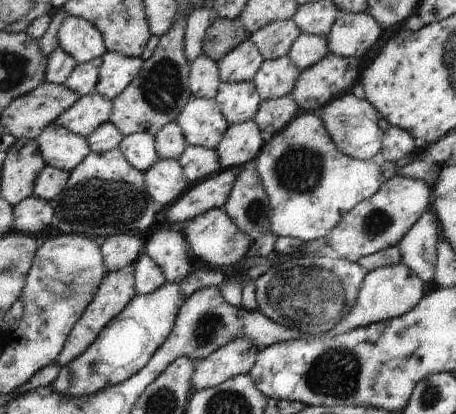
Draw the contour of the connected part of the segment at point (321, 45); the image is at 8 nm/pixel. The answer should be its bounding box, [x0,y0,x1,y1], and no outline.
[288,33,329,71]

